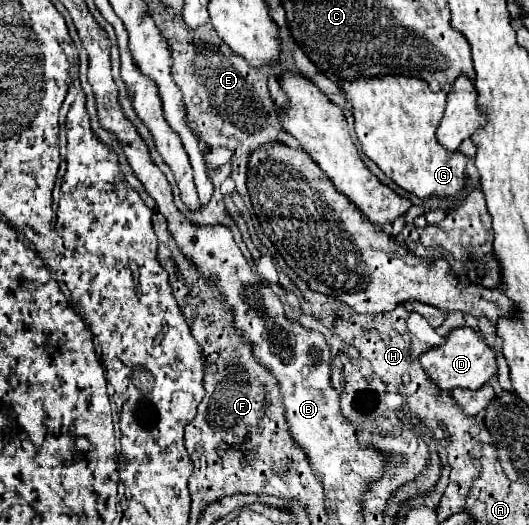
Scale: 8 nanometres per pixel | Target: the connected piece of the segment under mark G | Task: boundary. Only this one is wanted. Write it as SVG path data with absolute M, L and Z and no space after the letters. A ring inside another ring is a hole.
M376 77L372 81L342 81L352 103L356 135L362 151L404 191L428 197L458 197L466 185L468 157L444 149L436 139L436 129L446 109L446 93L430 91L428 83L414 77Z

